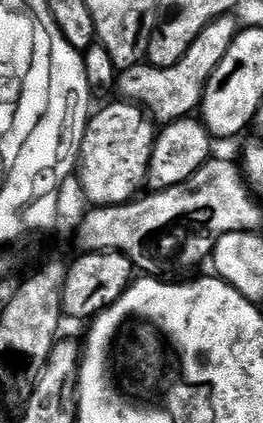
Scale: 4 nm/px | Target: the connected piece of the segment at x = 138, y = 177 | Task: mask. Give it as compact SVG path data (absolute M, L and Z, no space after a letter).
M121 102L110 104L93 113L90 123L86 125L86 133L82 139L80 172L102 172L102 180L94 180L94 188L90 184L80 184L81 191L86 199L94 206L109 206L112 204L129 204L143 191L150 175L150 159L156 139L156 124L153 119L138 104L134 102Z

